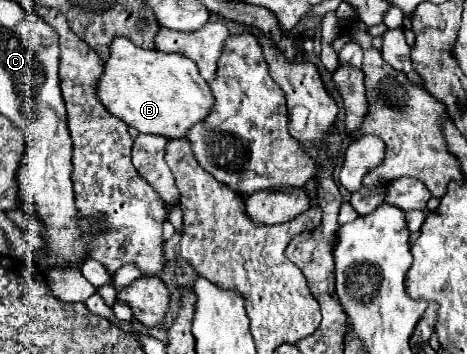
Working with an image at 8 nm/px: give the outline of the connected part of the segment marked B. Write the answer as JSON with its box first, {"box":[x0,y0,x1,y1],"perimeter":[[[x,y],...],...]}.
{"box":[98,37,214,139],"perimeter":[[[118,37],[112,41],[110,59],[104,63],[104,75],[98,87],[100,101],[126,125],[140,133],[162,135],[166,139],[186,137],[188,131],[204,121],[214,107],[214,95],[206,79],[198,73],[192,59],[180,53],[144,51],[132,41]]]}

